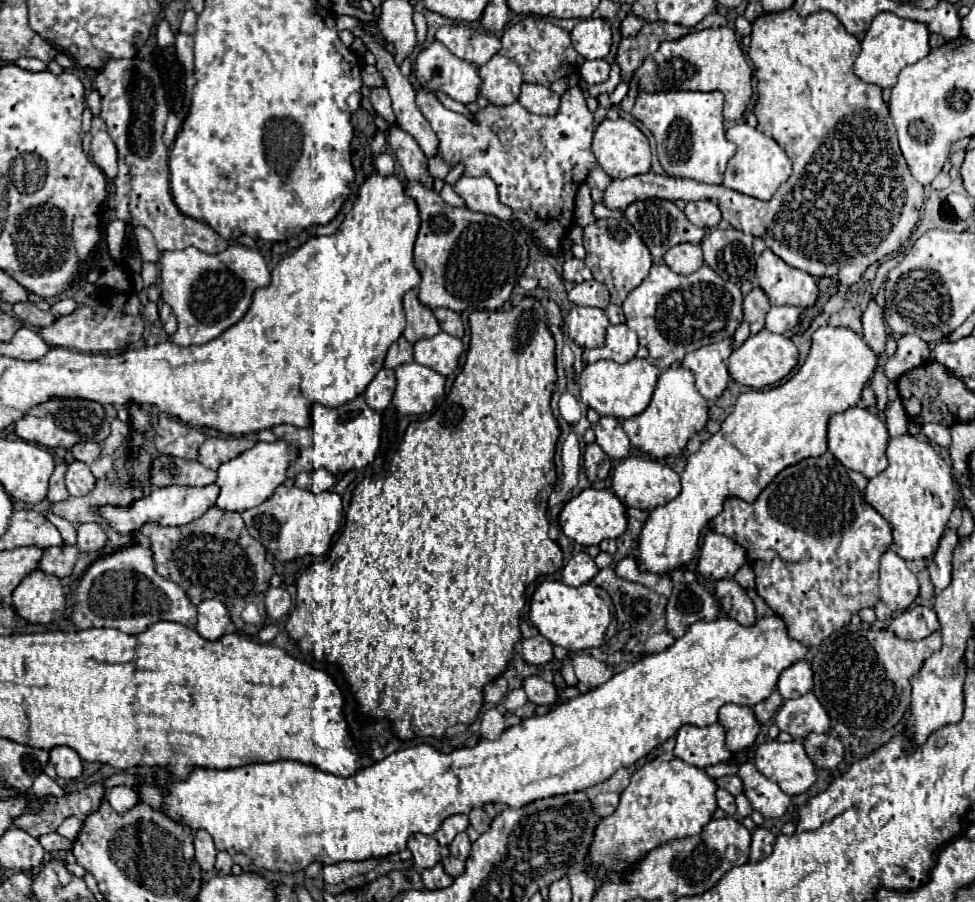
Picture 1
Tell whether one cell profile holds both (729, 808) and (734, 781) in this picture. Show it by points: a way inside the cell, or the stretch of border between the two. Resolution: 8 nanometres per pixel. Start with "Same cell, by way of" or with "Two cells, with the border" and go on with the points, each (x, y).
Two cells, with the border (718, 788), (723, 788), (725, 791), (728, 791), (730, 794), (732, 794), (732, 796), (735, 797)

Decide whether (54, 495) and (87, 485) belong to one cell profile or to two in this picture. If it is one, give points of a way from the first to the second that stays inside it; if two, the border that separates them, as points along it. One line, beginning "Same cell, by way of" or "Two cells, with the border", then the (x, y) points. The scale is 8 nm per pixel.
Two cells, with the border (68, 462), (68, 469), (65, 475), (65, 485), (68, 489), (68, 492), (71, 494), (71, 497)

